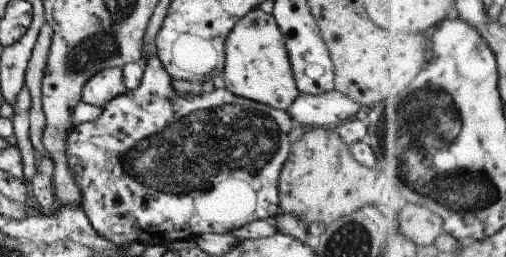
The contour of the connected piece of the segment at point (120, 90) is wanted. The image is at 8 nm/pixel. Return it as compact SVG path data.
M110 67L100 70L84 84L81 101L102 108L118 94L126 94L121 68Z

